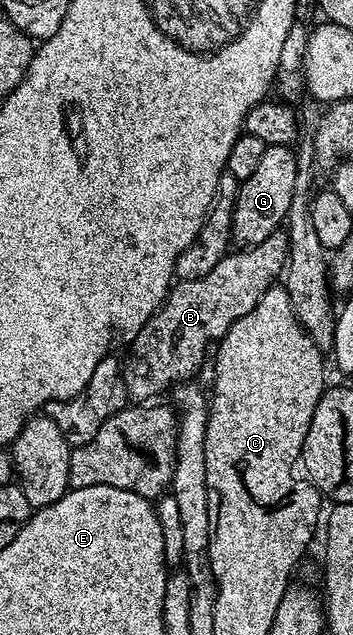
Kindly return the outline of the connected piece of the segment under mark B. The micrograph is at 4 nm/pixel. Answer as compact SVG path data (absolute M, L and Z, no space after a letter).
M278 232L267 236L263 244L236 252L226 254L211 272L207 272L207 276L199 276L199 280L178 281L170 289L165 303L154 312L151 320L147 320L139 336L128 343L129 355L121 362L121 375L130 399L156 399L153 398L156 394L194 377L193 373L205 362L205 353L208 350L210 353L211 343L220 340L239 316L247 316L275 280L282 277L287 265L289 239Z

